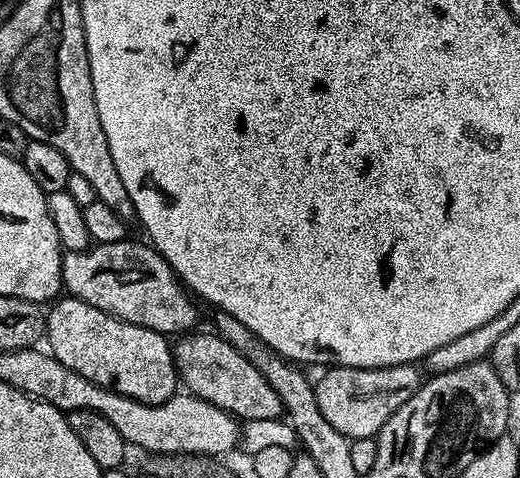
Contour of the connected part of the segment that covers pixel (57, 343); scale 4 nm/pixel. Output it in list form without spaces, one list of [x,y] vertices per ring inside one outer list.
[[[59,297],[50,307],[45,315],[45,343],[61,365],[69,365],[73,373],[81,373],[105,389],[149,405],[169,401],[177,394],[175,358],[168,336],[114,319],[80,299]]]

